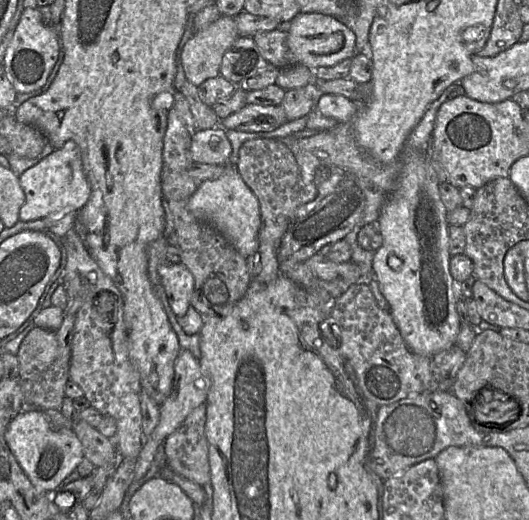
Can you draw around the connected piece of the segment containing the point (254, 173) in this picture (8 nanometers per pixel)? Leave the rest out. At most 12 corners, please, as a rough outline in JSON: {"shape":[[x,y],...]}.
{"shape":[[280,139],[239,150],[259,202],[259,242],[278,249],[297,208],[316,197]]}

